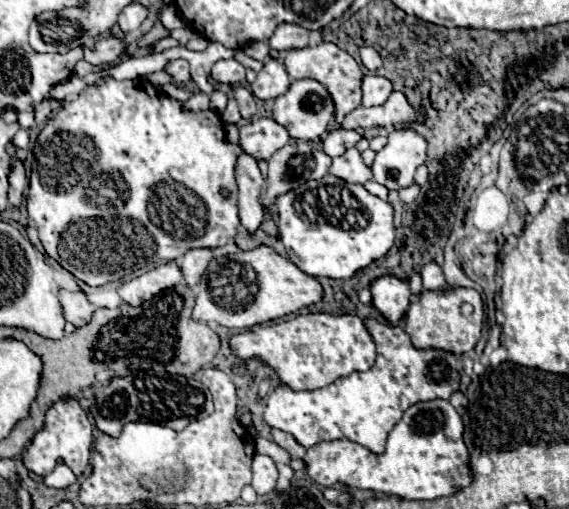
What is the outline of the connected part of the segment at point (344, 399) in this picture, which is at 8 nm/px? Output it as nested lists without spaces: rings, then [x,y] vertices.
[[[365,319],[365,325],[377,345],[377,361],[365,373],[351,373],[347,379],[337,379],[329,387],[317,391],[293,393],[279,385],[267,399],[265,421],[271,427],[287,431],[305,449],[321,443],[347,439],[367,447],[371,453],[385,453],[389,431],[399,423],[405,409],[419,401],[449,399],[459,389],[457,357],[447,351],[419,351],[411,345],[409,335],[395,325],[383,325],[375,319]]]

